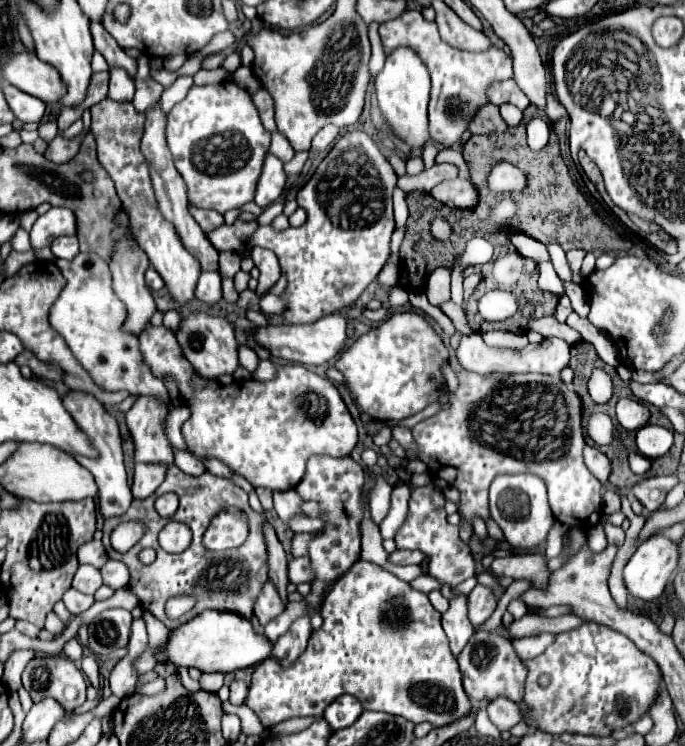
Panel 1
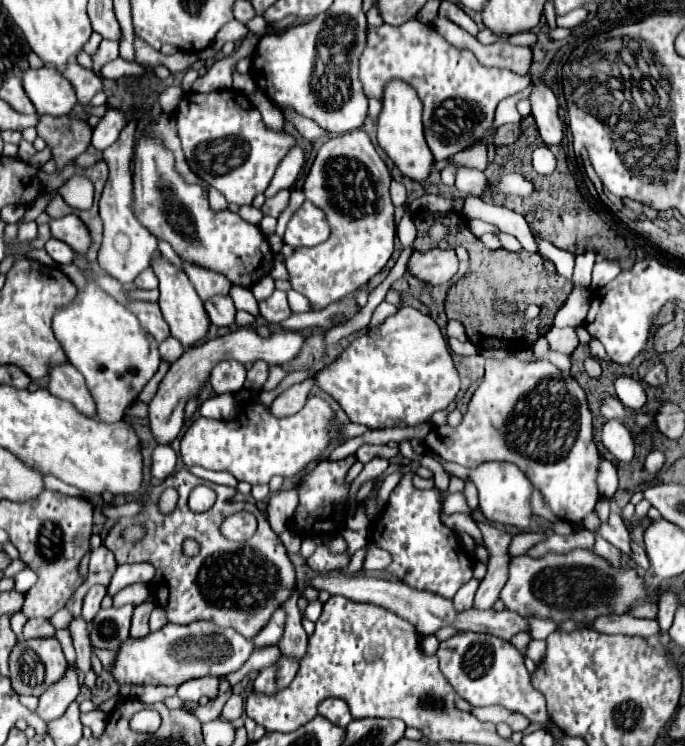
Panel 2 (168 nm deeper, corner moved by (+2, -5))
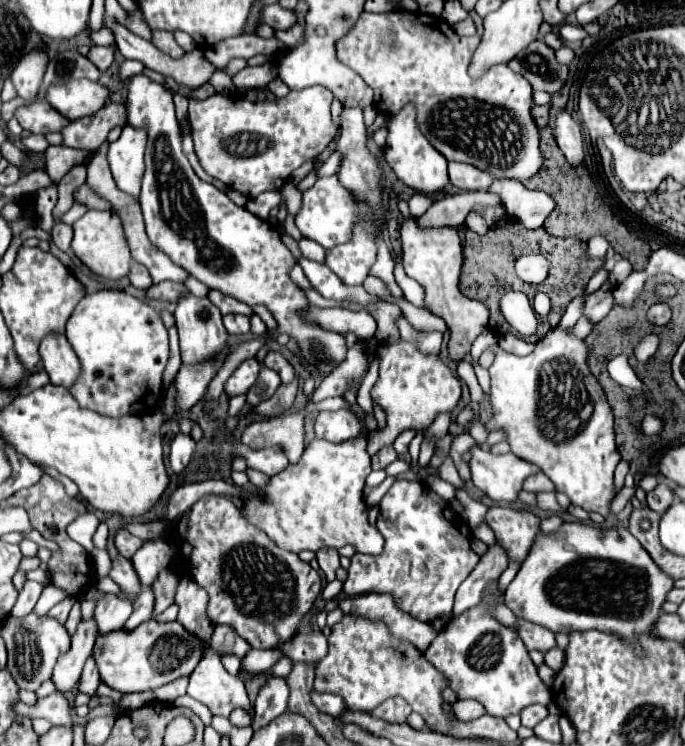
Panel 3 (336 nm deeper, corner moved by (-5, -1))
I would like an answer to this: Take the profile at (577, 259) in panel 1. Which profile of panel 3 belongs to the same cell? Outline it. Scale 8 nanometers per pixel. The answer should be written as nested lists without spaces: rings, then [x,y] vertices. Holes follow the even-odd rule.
[[[494,179],[492,185],[490,185],[486,191],[498,195],[500,201],[502,201],[502,205],[506,207],[508,215],[520,219],[520,223],[522,223],[526,229],[538,229],[538,227],[542,227],[542,221],[544,221],[544,219],[552,213],[552,209],[554,209],[554,201],[552,201],[546,193],[542,193],[542,191],[530,191],[530,189],[526,189],[526,187],[524,187],[520,181],[516,181],[516,179]]]

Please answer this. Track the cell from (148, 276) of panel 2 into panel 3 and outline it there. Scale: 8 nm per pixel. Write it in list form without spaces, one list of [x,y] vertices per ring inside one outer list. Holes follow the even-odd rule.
[[[132,263],[128,277],[130,277],[130,283],[136,289],[148,289],[152,285],[152,277],[150,277],[148,269],[144,265],[140,265],[140,263]]]

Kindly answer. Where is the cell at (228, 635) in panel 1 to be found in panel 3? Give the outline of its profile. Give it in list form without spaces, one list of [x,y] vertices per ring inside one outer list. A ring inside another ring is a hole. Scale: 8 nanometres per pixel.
[[[150,619],[132,631],[112,631],[106,635],[98,635],[94,657],[100,669],[100,679],[108,687],[120,693],[136,693],[152,691],[174,679],[192,675],[206,649],[216,651],[220,657],[236,655],[238,659],[242,659],[252,647],[230,625],[216,625],[210,641],[204,643],[200,637],[186,631],[184,625],[180,625],[178,621],[158,623]]]

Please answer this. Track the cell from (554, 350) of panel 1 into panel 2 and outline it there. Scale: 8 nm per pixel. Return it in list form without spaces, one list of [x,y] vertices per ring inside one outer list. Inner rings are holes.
[[[551,327],[545,337],[549,339],[549,345],[553,349],[563,351],[567,355],[571,355],[573,349],[579,345],[579,337],[577,337],[577,329],[575,327],[563,327],[563,329]]]

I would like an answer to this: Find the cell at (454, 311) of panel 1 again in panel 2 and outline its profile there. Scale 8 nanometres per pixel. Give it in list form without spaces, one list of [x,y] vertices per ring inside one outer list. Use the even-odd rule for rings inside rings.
[[[405,213],[397,225],[397,237],[399,241],[403,243],[403,247],[411,245],[415,241],[415,223],[413,223],[413,217],[411,213]]]

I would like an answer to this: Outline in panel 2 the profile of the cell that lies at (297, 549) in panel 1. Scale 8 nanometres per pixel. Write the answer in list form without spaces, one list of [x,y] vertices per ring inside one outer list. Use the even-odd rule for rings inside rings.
[[[319,545],[317,551],[307,559],[307,565],[317,573],[331,573],[331,571],[345,567],[347,563],[349,563],[349,559],[345,557],[345,553],[343,555],[331,555],[325,545]]]

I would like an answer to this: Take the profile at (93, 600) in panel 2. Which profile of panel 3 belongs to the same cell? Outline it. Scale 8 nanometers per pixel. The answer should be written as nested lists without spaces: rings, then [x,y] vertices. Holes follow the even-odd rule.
[[[104,593],[94,603],[96,603],[94,619],[98,623],[100,633],[120,629],[124,625],[124,621],[128,619],[128,615],[132,613],[132,603],[128,599],[120,599],[112,593]]]

